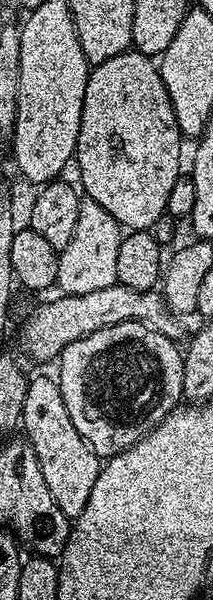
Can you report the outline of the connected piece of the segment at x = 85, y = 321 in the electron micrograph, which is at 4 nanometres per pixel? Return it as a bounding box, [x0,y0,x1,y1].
[19,282,184,361]

